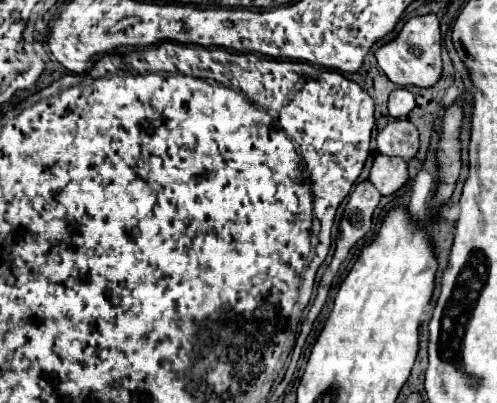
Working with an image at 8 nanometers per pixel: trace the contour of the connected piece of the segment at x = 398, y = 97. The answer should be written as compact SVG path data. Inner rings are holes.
M396 88L388 100L388 114L394 120L400 120L400 118L406 118L414 106L416 106L414 94L408 92L406 88Z

